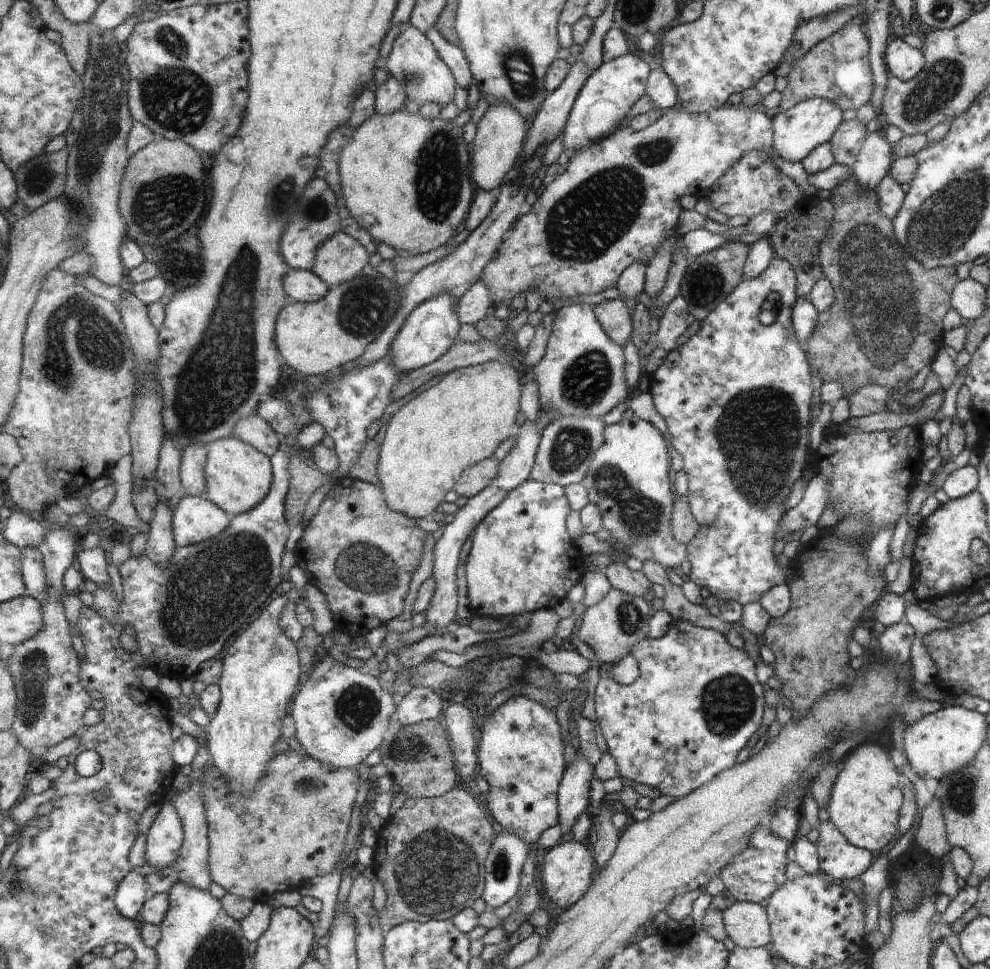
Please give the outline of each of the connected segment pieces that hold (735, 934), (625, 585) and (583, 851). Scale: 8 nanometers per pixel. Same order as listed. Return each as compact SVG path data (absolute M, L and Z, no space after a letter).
M736 901L722 910L727 936L740 948L764 947L771 942L766 909L759 904Z
M612 563L606 567L605 572L613 588L632 596L643 598L653 585L650 578L644 574L644 570L634 571L624 563Z
M562 839L552 849L546 851L546 856L542 865L542 875L544 886L547 894L560 908L572 908L576 906L591 889L595 882L596 872L598 871L598 864L594 860L592 850L586 844L570 839Z

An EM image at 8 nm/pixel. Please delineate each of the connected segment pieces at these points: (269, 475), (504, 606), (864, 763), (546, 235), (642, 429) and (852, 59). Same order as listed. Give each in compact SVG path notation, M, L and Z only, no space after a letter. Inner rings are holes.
M238 437L212 442L208 450L208 499L223 507L232 517L239 517L258 508L275 484L272 457Z
M530 479L516 488L506 500L493 510L475 530L473 545L466 562L469 586L469 606L475 616L517 616L542 609L555 608L568 598L572 588L583 581L587 562L568 530L568 516L572 506L565 486Z
M863 742L848 752L840 763L827 811L832 824L858 848L882 850L898 834L899 812L903 803L898 770L888 752L879 744Z
M726 105L704 113L692 113L680 106L667 110L656 124L636 131L622 127L610 137L576 153L568 162L568 169L544 189L533 210L522 215L511 235L504 240L497 258L483 274L484 284L490 286L494 308L510 306L524 292L540 290L544 298L554 300L558 310L566 301L576 297L602 293L617 288L623 274L636 262L649 265L664 245L677 235L684 208L680 198L691 194L697 199L708 198L709 191L719 178L740 161L745 154L766 152L772 164L802 188L806 197L816 197L818 190L808 184L802 163L786 162L774 150L772 121L761 107L748 108Z
M634 416L609 425L605 438L606 443L598 450L591 472L588 473L583 483L590 492L592 504L598 504L602 510L605 529L613 533L614 537L611 539L615 542L617 552L624 552L643 563L658 562L664 570L679 571L680 566L689 560L689 550L688 545L680 542L675 536L673 518L675 517L674 504L676 504L678 494L672 490L674 476L670 476L670 472L674 470L666 437L652 422Z
M862 21L846 23L840 30L821 40L810 52L792 62L792 74L781 92L780 108L783 111L803 100L823 98L834 102L842 112L860 110L868 104L874 87L873 72L869 61L870 42Z

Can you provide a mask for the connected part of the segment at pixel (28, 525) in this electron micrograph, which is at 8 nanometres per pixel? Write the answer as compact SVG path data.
M15 512L6 518L5 534L16 546L24 548L40 548L46 542L48 530L38 520L31 518L28 512Z

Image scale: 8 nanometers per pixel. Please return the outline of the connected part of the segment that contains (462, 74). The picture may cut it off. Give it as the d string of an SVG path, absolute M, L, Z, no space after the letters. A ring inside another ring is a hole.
M438 27L432 28L427 34L430 40L434 42L440 56L446 61L446 64L452 69L457 78L457 84L465 90L469 90L472 81L475 80L470 61L467 54L463 52L463 47L452 44L444 38L444 35L438 30Z

